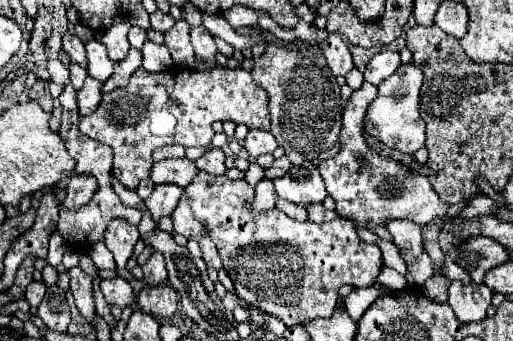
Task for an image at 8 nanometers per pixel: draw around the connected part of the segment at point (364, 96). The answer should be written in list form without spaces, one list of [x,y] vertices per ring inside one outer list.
[[[364,83],[358,91],[350,95],[344,107],[342,117],[342,135],[340,135],[340,151],[336,157],[326,159],[318,165],[318,171],[326,183],[328,195],[336,201],[336,213],[342,219],[354,221],[358,227],[368,229],[368,223],[376,223],[386,227],[392,219],[406,219],[420,225],[430,223],[434,217],[456,217],[458,205],[444,205],[436,191],[432,189],[426,175],[412,171],[410,167],[394,161],[390,157],[382,157],[376,153],[364,133],[364,117],[370,101],[376,97],[376,87],[372,83]]]

